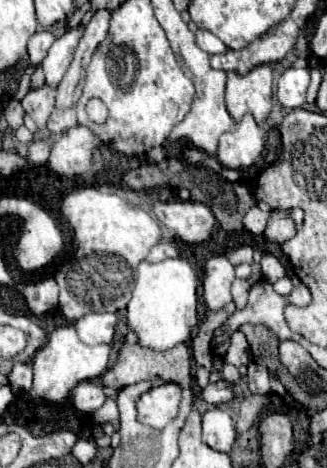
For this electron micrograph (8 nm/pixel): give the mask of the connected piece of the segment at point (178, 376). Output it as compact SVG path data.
M123 345L123 349L119 351L119 359L117 363L101 377L103 385L115 387L115 389L123 389L127 385L139 383L139 381L153 381L157 377L161 377L163 381L175 381L183 387L191 387L191 355L187 345L177 345L175 349L163 351L163 353L155 353L151 349L143 349L141 345Z

